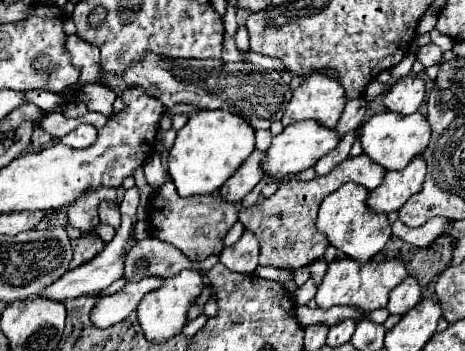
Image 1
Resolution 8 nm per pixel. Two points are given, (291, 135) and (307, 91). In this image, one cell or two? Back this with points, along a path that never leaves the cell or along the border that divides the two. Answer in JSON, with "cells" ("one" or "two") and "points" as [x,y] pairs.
{"cells":"two","points":[[285,127],[296,122],[303,122],[304,120],[317,120],[320,124],[336,127]]}

